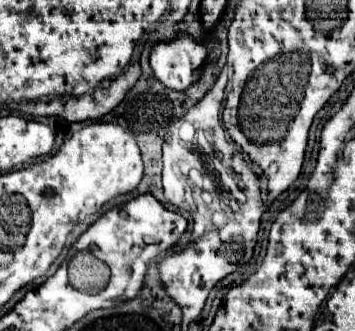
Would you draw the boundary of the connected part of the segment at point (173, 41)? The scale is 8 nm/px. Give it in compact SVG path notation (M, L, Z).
M172 36L158 42L150 54L150 66L156 78L172 90L192 86L206 60L206 46L192 36Z

